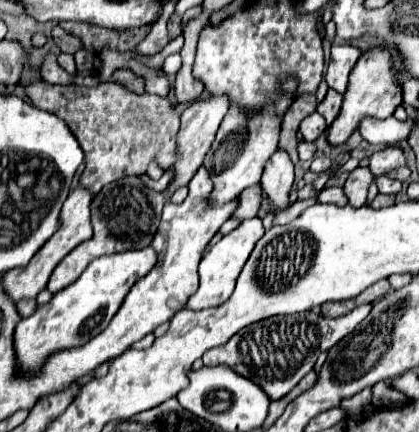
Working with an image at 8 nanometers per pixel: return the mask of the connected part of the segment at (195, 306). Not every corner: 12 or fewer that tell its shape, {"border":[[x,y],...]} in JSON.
{"border":[[261,218],[243,220],[199,264],[199,290],[185,308],[227,302]]}

